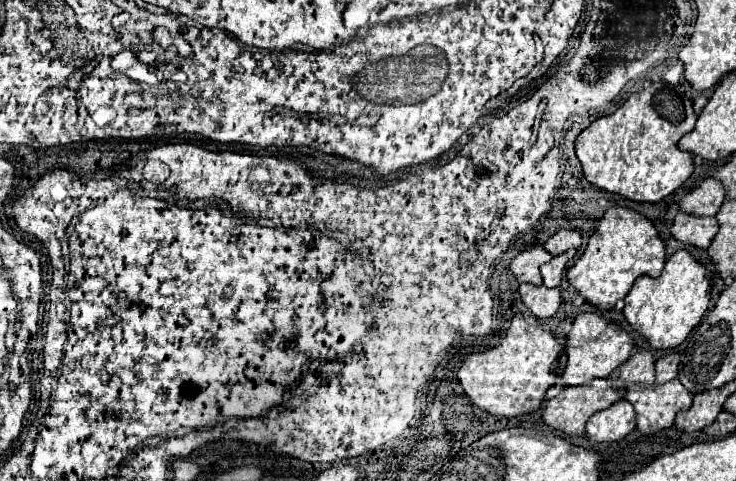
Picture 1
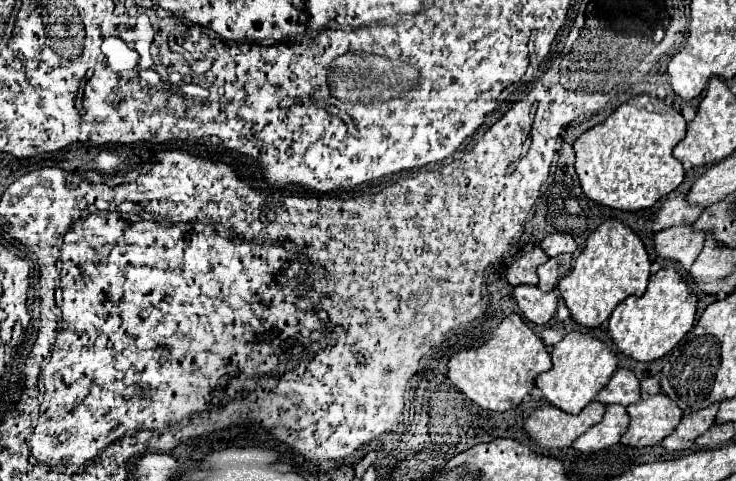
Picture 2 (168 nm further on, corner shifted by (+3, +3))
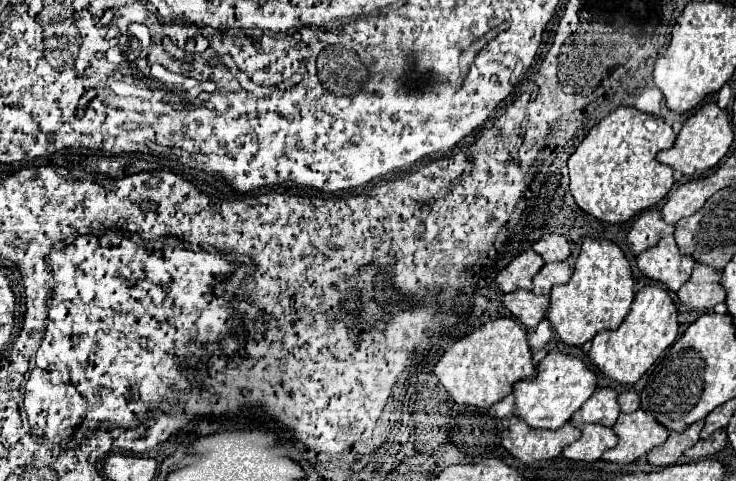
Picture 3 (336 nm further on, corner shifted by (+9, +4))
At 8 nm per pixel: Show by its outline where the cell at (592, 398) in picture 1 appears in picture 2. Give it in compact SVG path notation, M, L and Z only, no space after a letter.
M599 402L587 404L587 408L583 408L583 412L575 416L543 404L527 416L523 430L541 448L569 448L575 438L579 438L591 426L599 424L603 412L605 406L601 406Z

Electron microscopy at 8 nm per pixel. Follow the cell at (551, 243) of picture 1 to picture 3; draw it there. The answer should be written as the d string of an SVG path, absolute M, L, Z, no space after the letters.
M543 235L535 245L533 249L543 257L543 261L567 261L569 257L569 241L563 237L563 235Z

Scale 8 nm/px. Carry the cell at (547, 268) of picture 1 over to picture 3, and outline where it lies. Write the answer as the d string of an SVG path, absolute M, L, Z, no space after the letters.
M567 261L557 263L545 263L541 271L533 277L533 293L537 295L549 295L551 287L557 283L567 283L571 279L571 267Z

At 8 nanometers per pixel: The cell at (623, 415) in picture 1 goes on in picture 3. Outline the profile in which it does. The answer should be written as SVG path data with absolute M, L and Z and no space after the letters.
M589 423L583 427L581 437L563 449L563 455L573 461L597 461L607 449L615 447L619 437L611 427Z

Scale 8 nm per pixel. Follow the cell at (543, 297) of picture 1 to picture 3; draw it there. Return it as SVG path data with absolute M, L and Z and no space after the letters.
M517 289L513 293L507 293L503 299L503 305L511 311L511 315L523 325L523 327L535 327L539 321L545 319L549 309L549 297L545 295L533 295L531 291Z

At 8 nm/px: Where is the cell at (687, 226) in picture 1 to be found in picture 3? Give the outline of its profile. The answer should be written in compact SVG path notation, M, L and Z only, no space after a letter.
M665 235L655 247L645 249L637 257L639 269L647 277L665 283L671 291L677 291L689 279L693 263L693 257L679 251L673 235Z

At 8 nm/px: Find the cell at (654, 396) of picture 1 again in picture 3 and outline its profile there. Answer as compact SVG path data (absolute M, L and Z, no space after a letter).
M643 409L621 413L613 425L613 431L619 435L619 443L613 449L605 451L603 459L615 463L631 463L639 459L653 447L661 445L669 435L669 429L657 423L657 419Z

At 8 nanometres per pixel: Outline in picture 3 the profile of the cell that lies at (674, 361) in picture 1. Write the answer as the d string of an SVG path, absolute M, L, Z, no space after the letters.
M625 389L619 395L619 405L623 409L623 413L633 413L639 409L639 393L633 389Z

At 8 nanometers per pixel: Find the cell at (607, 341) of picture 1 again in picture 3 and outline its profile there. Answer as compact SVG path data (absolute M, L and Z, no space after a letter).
M549 351L549 355L539 361L537 375L533 379L521 379L513 385L517 415L531 427L559 429L593 395L595 389L597 373L589 365L585 365L583 359L561 351Z

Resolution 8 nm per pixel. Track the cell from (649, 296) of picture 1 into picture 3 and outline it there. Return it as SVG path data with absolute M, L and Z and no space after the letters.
M647 285L645 289L637 291L629 315L617 329L599 331L593 337L589 359L611 379L625 385L635 383L657 361L657 357L677 339L679 333L677 315L679 315L677 307L669 297L669 293L663 287Z

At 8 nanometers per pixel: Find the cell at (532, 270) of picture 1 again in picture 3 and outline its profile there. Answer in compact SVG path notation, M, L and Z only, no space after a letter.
M529 249L497 273L497 283L503 289L503 293L515 289L531 289L531 279L543 267L543 263L545 261L533 249Z

